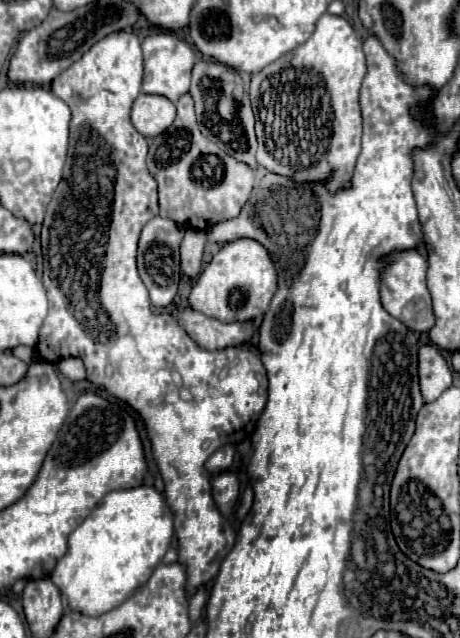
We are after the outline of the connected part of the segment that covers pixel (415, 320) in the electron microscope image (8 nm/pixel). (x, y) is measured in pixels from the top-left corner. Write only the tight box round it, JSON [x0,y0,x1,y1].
[381,250,435,332]

